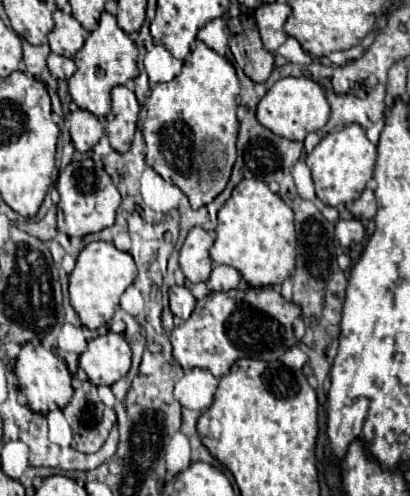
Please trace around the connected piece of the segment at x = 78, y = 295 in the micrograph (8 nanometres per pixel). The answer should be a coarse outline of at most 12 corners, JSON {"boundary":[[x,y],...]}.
{"boundary":[[89,243],[69,297],[89,329],[113,317],[137,267],[127,251]]}

